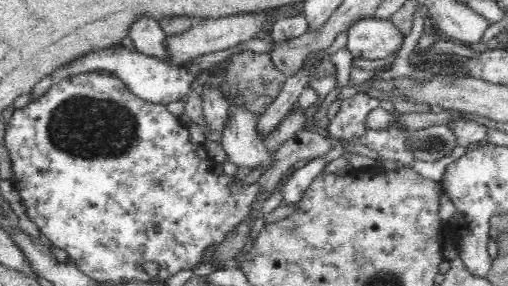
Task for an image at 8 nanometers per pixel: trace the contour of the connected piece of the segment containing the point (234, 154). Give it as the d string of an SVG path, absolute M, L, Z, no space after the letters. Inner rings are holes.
M232 106L230 107L232 119L230 119L226 126L226 130L220 141L226 155L225 157L240 168L242 172L247 168L250 172L254 169L259 171L262 167L270 165L270 163L272 163L272 153L270 153L269 149L265 146L265 140L257 133L259 117L249 111L243 111L242 109L232 110Z

